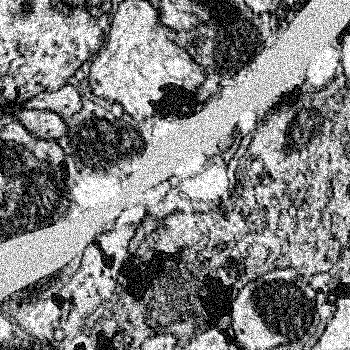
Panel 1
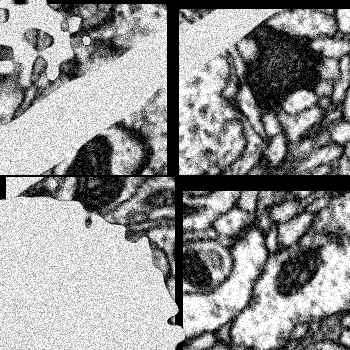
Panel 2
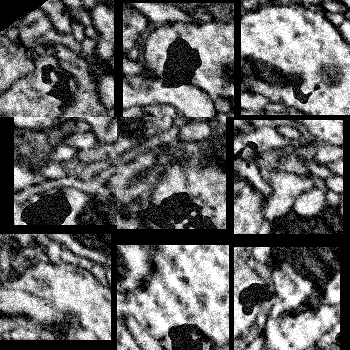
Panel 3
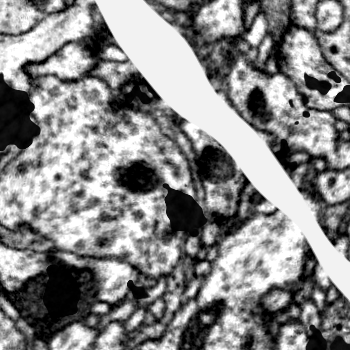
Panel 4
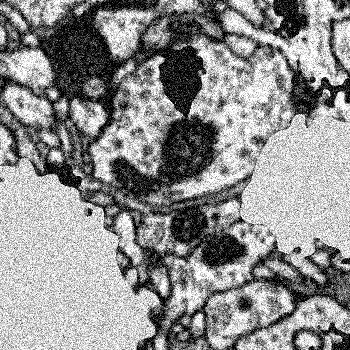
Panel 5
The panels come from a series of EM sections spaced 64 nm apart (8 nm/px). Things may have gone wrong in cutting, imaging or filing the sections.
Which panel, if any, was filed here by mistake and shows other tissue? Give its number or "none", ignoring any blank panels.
1

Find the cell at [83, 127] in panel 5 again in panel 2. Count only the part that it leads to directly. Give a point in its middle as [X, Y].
[295, 126]

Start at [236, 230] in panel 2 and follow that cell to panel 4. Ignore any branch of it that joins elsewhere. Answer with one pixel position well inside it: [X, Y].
[192, 247]

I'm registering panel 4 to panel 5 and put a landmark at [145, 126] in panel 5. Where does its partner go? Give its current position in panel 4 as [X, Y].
[122, 217]

